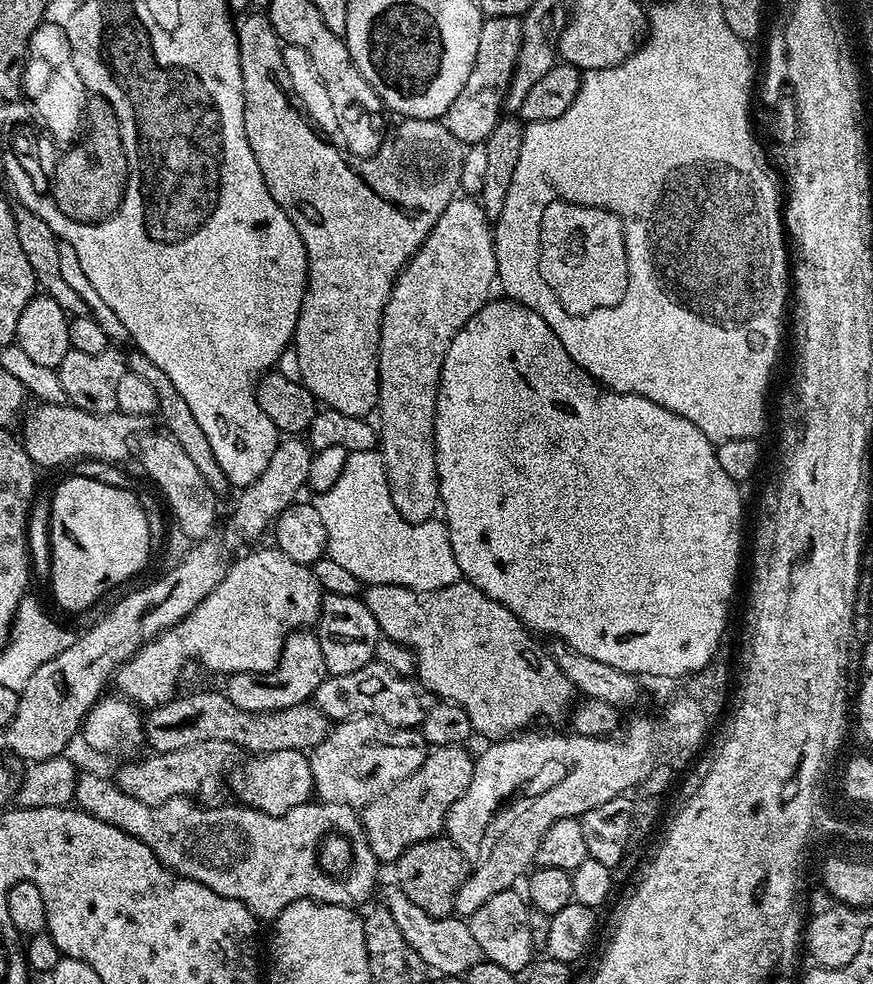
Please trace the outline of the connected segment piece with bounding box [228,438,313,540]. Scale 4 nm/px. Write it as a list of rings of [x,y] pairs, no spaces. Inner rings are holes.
[[[286,438],[277,445],[270,463],[254,483],[238,495],[239,498],[228,522],[228,532],[240,540],[256,540],[275,521],[281,512],[295,503],[300,488],[307,485],[312,450],[300,438]]]

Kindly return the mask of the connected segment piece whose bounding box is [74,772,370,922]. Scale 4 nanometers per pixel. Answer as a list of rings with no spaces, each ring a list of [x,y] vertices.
[[[92,772],[85,776],[83,773],[77,779],[74,800],[81,812],[88,812],[138,838],[177,876],[197,880],[227,900],[242,902],[261,921],[275,921],[286,906],[299,900],[357,906],[369,899],[364,886],[370,878],[356,878],[356,882],[318,882],[308,876],[308,834],[306,828],[300,828],[306,826],[306,814],[287,812],[285,816],[271,816],[236,802],[225,808],[203,808],[187,796],[150,806],[130,798],[111,779],[103,780]]]

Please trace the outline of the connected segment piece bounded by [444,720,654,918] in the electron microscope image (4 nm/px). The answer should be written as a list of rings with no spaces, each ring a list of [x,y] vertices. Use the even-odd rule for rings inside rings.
[[[632,720],[629,724],[627,721],[619,738],[575,734],[566,738],[536,731],[537,729],[532,728],[487,745],[488,748],[473,761],[474,773],[465,794],[447,812],[444,831],[447,839],[458,846],[466,860],[476,860],[482,856],[483,841],[498,805],[522,786],[531,785],[546,762],[557,761],[561,774],[564,775],[558,786],[545,792],[537,791],[533,800],[505,826],[492,853],[483,857],[483,862],[488,865],[488,868],[484,867],[484,880],[478,884],[478,878],[474,878],[474,886],[461,885],[464,902],[455,902],[454,906],[459,917],[471,916],[474,912],[472,902],[480,902],[482,896],[492,892],[492,884],[500,888],[504,880],[510,880],[515,885],[536,864],[536,855],[542,846],[542,840],[556,822],[584,816],[586,810],[594,810],[602,806],[602,802],[610,802],[615,796],[625,795],[628,789],[624,788],[632,788],[635,784],[637,787],[643,781],[654,756],[654,724],[648,720]],[[620,738],[621,740],[616,740]],[[472,890],[478,890],[480,898],[472,896]]]

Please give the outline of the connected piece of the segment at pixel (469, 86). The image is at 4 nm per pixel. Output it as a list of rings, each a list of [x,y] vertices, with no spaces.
[[[494,16],[484,20],[482,30],[478,34],[478,54],[474,58],[474,66],[470,70],[470,78],[466,78],[466,86],[462,86],[462,94],[450,102],[442,122],[454,138],[465,146],[483,144],[494,126],[502,118],[504,99],[514,74],[514,66],[518,62],[518,50],[522,46],[522,26],[515,16]]]

